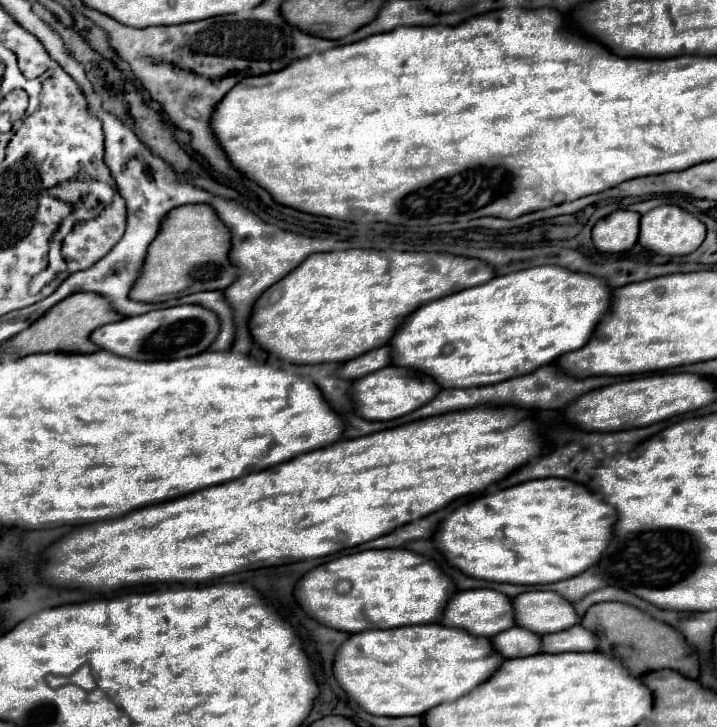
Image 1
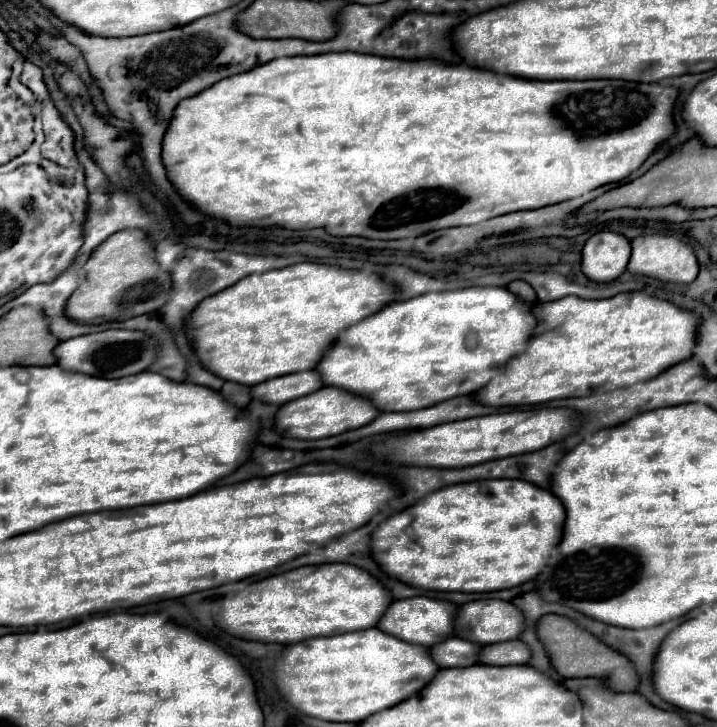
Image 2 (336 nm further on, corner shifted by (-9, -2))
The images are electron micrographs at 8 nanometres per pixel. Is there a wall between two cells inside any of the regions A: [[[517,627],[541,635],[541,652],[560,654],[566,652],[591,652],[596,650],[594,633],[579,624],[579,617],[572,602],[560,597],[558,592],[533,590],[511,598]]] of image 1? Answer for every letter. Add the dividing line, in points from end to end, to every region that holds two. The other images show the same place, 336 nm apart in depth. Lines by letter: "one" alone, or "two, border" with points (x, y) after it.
A: two, border (578, 624), (576, 623), (562, 630), (541, 635)

